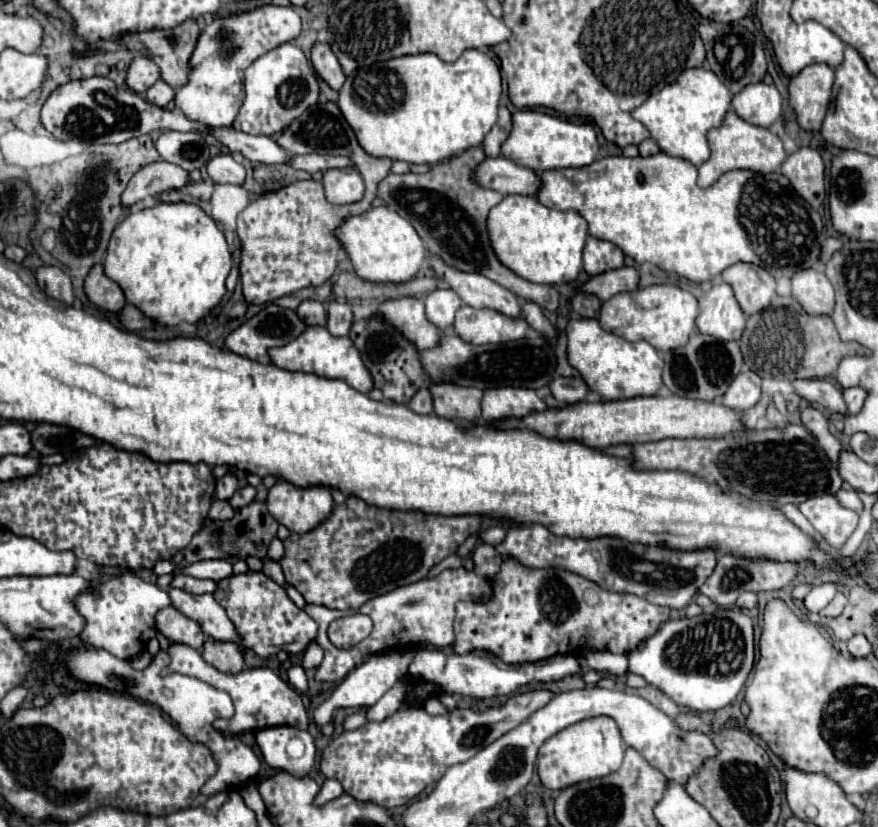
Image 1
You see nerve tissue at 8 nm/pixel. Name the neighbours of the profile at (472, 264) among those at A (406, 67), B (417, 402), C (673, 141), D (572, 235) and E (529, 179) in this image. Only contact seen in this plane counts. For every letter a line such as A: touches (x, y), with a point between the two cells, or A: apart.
A: touches (457, 154)
B: apart
C: apart
D: touches (498, 258)
E: touches (483, 186)

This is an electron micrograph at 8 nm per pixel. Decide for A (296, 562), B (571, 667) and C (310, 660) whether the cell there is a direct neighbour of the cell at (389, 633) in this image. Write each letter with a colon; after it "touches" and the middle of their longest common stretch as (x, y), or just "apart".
A: touches (367, 600)
B: touches (439, 648)
C: touches (322, 650)

